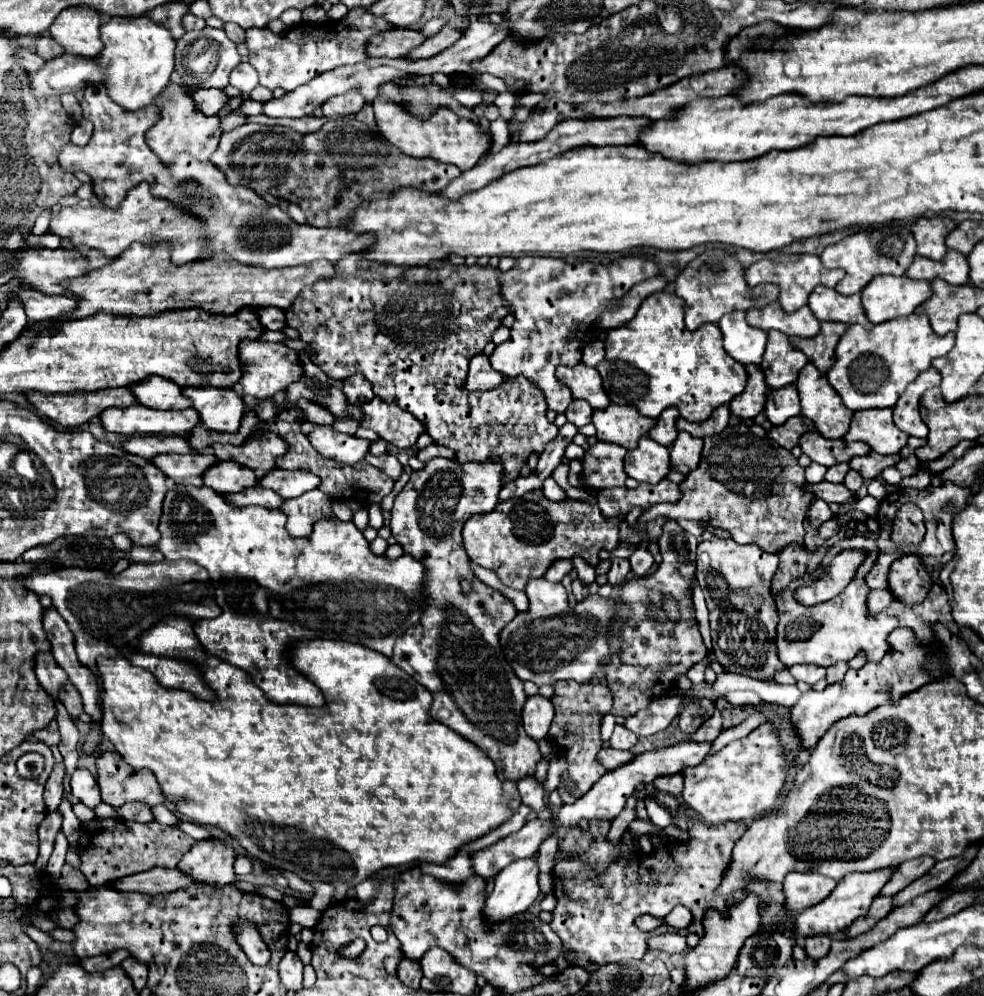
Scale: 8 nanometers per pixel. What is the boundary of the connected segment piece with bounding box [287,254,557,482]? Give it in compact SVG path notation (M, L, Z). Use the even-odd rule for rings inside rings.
M347 254L345 258L341 258L335 264L335 276L331 280L321 280L305 290L301 290L301 294L295 298L295 302L291 304L291 308L287 310L287 324L291 328L295 328L301 334L303 342L309 342L313 354L311 354L311 362L317 364L319 368L323 368L323 372L327 372L327 376L337 378L337 380L345 380L351 374L361 372L373 386L375 396L383 398L383 400L397 400L397 404L411 412L413 416L417 416L425 428L427 434L441 446L447 446L455 452L455 460L457 462L481 462L481 460L499 460L503 464L503 472L507 472L507 482L515 480L521 472L521 466L527 462L527 458L531 454L541 454L545 444L551 442L557 436L557 426L551 424L545 418L547 406L543 400L543 392L537 390L533 384L529 384L525 378L507 378L499 388L493 388L489 392L463 392L463 388L459 388L465 378L467 378L467 370L469 370L469 360L475 354L481 354L485 344L491 340L491 330L497 330L501 326L501 318L509 314L507 310L507 302L503 300L501 292L499 292L499 282L497 282L497 268L481 268L481 266L453 266L449 262L435 262L431 266L425 268L411 268L411 266L383 266L383 264L375 264L365 260L361 254Z

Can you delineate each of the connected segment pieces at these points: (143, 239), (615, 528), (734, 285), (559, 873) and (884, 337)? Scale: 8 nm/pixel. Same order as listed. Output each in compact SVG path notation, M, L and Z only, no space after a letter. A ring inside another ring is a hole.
M137 184L129 190L129 196L117 206L107 208L103 204L97 206L69 206L61 208L51 216L49 234L57 234L59 238L69 238L73 248L95 248L103 252L107 258L117 258L129 244L141 242L145 246L155 246L159 242L171 244L171 248L185 248L185 262L195 260L203 252L203 226L193 216L187 216L181 208L173 206L167 200L155 198L149 192L149 184Z
M533 490L521 498L499 502L497 508L489 514L471 516L463 528L463 546L475 564L487 570L493 570L505 586L525 590L527 582L531 578L541 578L555 560L561 560L561 558L571 560L573 556L581 556L587 564L597 566L601 562L599 558L601 550L611 552L619 546L619 520L617 522L611 518L605 520L599 508L591 502L571 500L571 498L563 502L551 502L543 496L543 490Z
M711 248L711 250L705 250L701 256L697 256L677 276L675 292L687 302L685 322L689 330L695 330L707 322L717 324L723 314L729 314L735 310L749 310L757 304L753 288L749 288L743 278L743 268L731 254L723 252L721 248Z
M591 820L587 832L571 828L559 846L561 852L573 856L569 860L557 862L553 868L553 894L557 898L557 906L549 926L561 938L563 954L555 962L541 968L543 976L555 976L567 966L579 966L587 968L587 972L593 972L609 962L631 958L641 960L649 950L647 940L651 936L667 934L673 930L671 926L661 924L653 932L641 932L635 926L635 918L641 914L651 914L663 920L675 906L683 904L693 914L691 924L695 930L689 930L701 936L707 908L717 908L719 904L721 908L727 908L727 900L721 896L717 898L715 888L721 884L723 872L731 862L731 850L735 842L747 830L743 822L709 826L689 820L689 838L685 842L669 842L659 850L651 850L649 854L639 848L629 848L623 842L607 842L609 828L611 822L607 820ZM569 862L579 866L569 866ZM653 866L663 868L653 876Z
M909 314L903 318L895 318L879 326L873 326L871 330L863 330L861 326L849 326L835 348L835 364L827 372L827 380L841 396L843 404L853 412L867 408L893 408L897 398L907 388L907 384L911 384L923 370L927 370L933 358L947 356L953 344L955 344L955 334L949 332L945 336L935 336L935 332L931 332L931 324L925 314Z

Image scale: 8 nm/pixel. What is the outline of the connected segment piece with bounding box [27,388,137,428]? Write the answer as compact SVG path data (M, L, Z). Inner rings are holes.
M113 388L107 392L89 392L89 394L67 394L67 396L47 396L43 392L29 392L27 400L33 408L49 418L51 422L63 428L77 428L91 418L99 416L105 408L117 406L127 408L135 404L135 396L131 396L131 388Z

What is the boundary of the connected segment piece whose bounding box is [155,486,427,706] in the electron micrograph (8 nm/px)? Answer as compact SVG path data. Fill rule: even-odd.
M171 486L167 496L165 496L165 502L163 502L163 516L161 516L161 524L159 524L159 532L161 532L161 540L157 542L157 550L163 552L163 556L167 560L193 560L197 562L199 566L207 568L211 572L211 580L213 584L217 586L217 604L223 608L223 614L213 618L213 620L197 620L195 622L195 634L199 638L199 642L203 644L203 648L245 670L253 682L265 692L265 696L271 700L271 702L293 702L293 704L303 704L303 706L323 706L325 704L325 698L323 698L323 692L313 686L305 676L301 676L291 664L289 660L283 656L283 652L287 652L289 644L295 642L295 640L305 640L305 638L331 638L331 640L345 640L345 642L353 642L353 644L363 644L367 648L373 648L381 654L385 654L387 658L393 654L393 646L395 646L395 640L401 636L401 632L405 632L409 626L417 624L421 614L423 614L423 608L427 606L427 594L421 592L423 590L423 578L425 578L425 570L423 570L423 564L417 562L415 558L411 558L409 554L403 554L401 558L397 560L387 560L385 556L375 556L371 550L369 550L369 542L365 540L363 532L353 524L353 522L341 522L341 520L319 520L313 528L313 534L307 536L307 538L293 538L287 534L285 530L285 516L281 510L267 510L267 508L259 508L259 506L249 506L249 508L233 508L231 504L227 504L227 498L207 486L201 486L201 488L195 488L195 486Z

